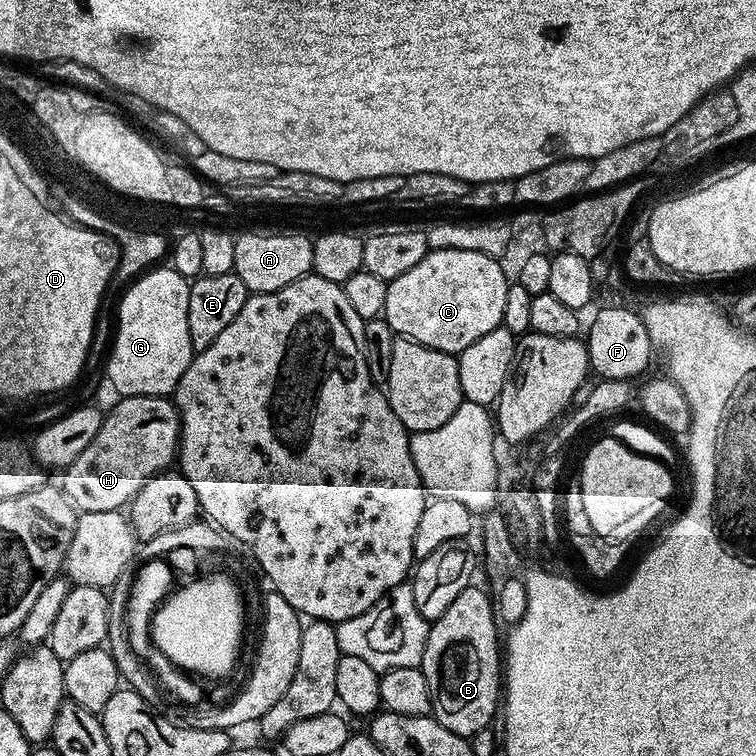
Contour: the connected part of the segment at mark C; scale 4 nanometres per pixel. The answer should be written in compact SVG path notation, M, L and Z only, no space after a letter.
M433 248L418 266L388 281L382 318L397 337L459 354L470 342L478 342L482 334L501 327L509 285L497 257L474 250Z

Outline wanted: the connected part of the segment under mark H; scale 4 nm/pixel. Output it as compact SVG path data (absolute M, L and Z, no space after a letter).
M120 396L117 404L100 421L94 442L74 458L74 462L63 473L62 490L68 501L81 512L119 512L132 503L133 498L146 486L151 476L171 469L180 447L180 412L168 396Z

